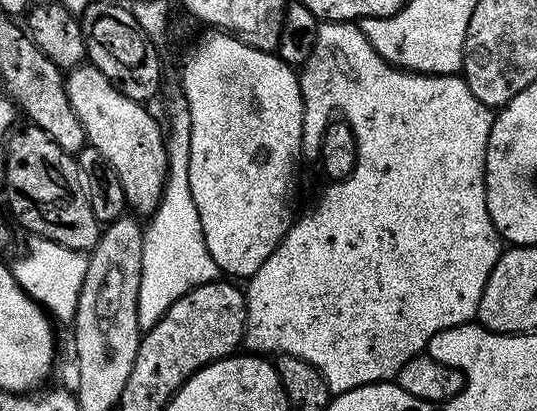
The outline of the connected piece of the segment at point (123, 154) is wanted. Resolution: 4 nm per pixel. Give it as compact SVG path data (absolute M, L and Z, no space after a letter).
M93 65L76 66L65 81L69 104L85 128L87 145L97 148L117 172L128 207L139 216L154 215L167 187L167 144L160 119L158 122L144 103L129 100Z

